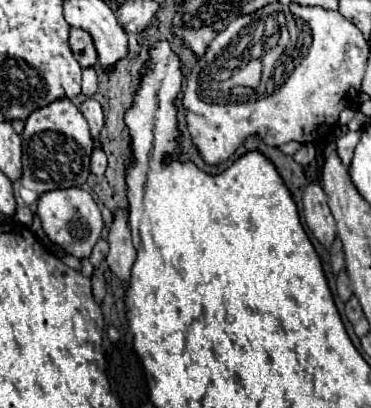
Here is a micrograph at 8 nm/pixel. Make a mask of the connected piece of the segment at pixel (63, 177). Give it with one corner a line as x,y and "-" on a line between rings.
63,98
47,108
33,112
25,120
23,138
23,176
17,180
17,186
25,186
35,190
37,194
57,190
57,188
73,188
83,186
89,176
89,154
93,152
93,138
89,132
89,124
77,106

